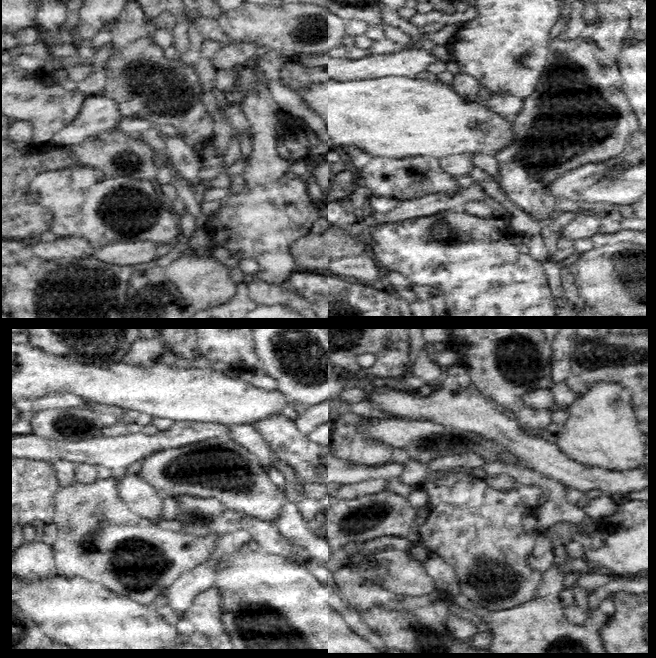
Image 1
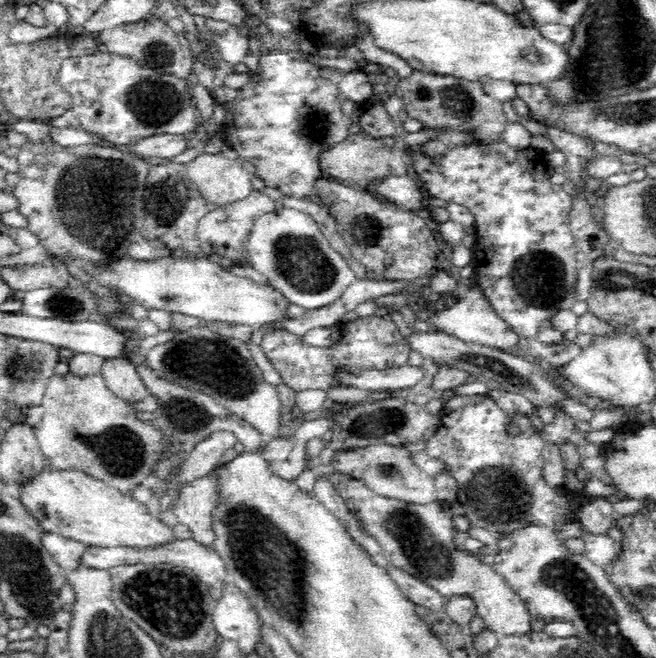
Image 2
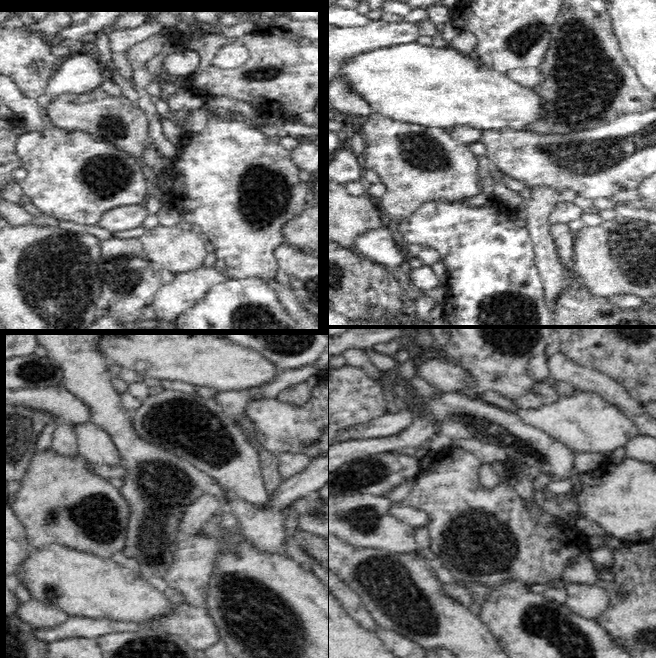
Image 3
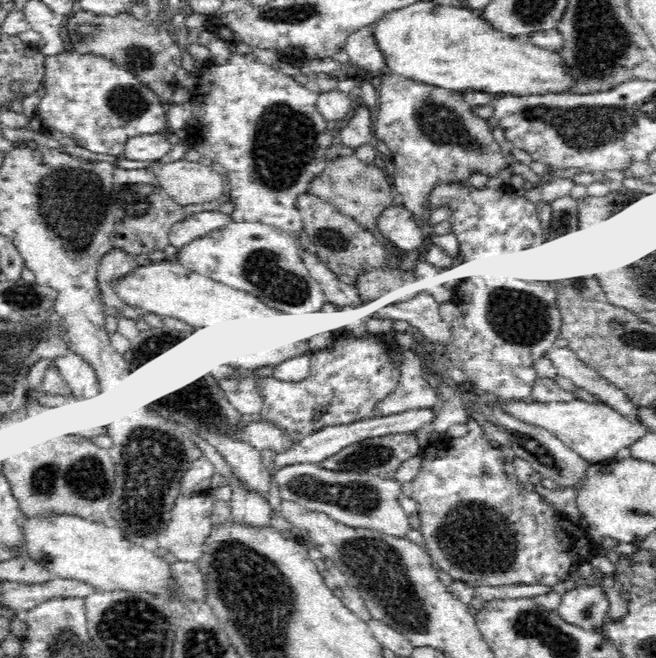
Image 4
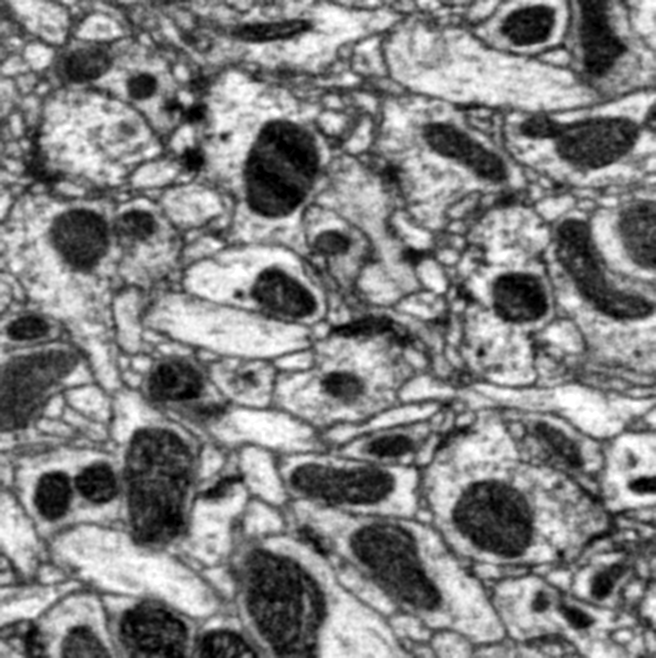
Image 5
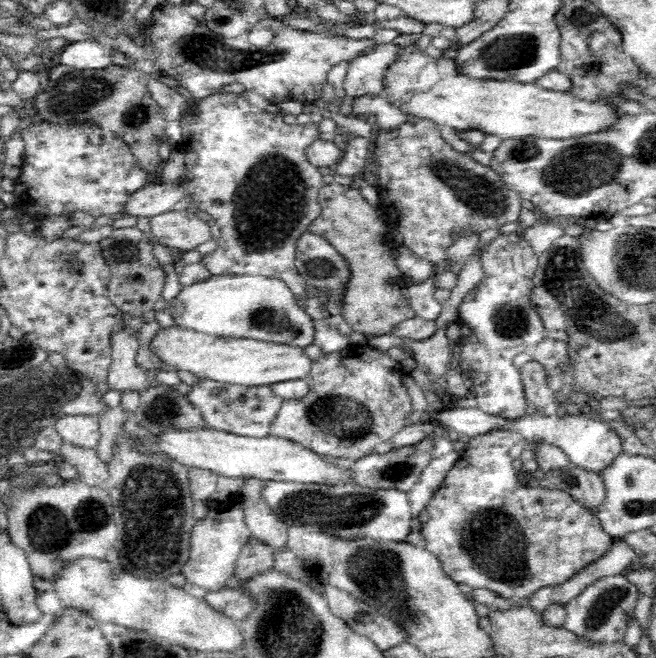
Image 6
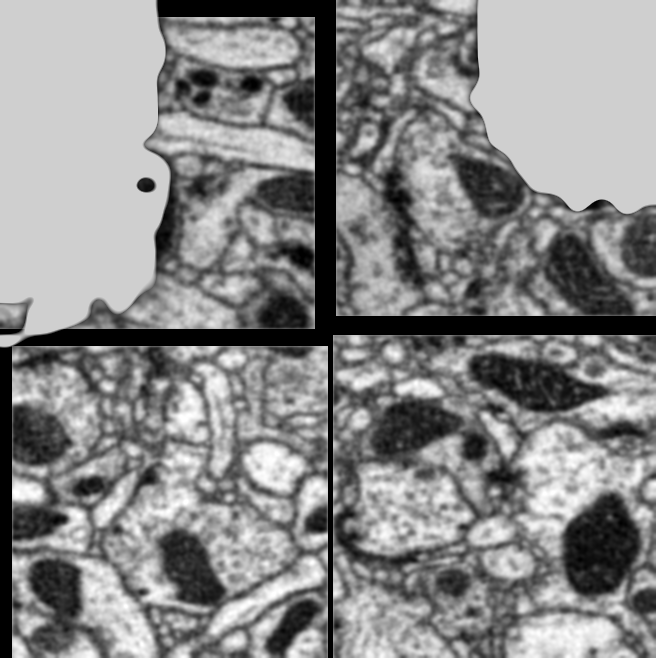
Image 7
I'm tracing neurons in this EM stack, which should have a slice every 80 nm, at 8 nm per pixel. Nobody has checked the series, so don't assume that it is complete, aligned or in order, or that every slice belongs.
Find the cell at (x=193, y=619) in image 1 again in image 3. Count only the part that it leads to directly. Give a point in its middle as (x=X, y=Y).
(x=195, y=559)

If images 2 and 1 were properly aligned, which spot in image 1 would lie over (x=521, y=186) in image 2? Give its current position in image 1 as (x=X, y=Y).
(x=490, y=260)

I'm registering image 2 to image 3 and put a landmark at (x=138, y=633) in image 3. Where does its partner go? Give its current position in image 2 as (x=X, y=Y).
(x=152, y=566)

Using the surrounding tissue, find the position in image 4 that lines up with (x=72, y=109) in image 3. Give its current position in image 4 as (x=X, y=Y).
(x=98, y=35)

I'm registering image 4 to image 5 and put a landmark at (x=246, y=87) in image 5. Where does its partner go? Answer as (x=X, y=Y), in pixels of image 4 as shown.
(x=250, y=68)

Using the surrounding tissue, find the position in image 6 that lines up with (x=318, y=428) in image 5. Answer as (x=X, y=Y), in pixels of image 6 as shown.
(x=311, y=455)

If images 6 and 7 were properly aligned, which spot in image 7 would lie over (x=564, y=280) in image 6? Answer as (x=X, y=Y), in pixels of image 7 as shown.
(x=572, y=267)

